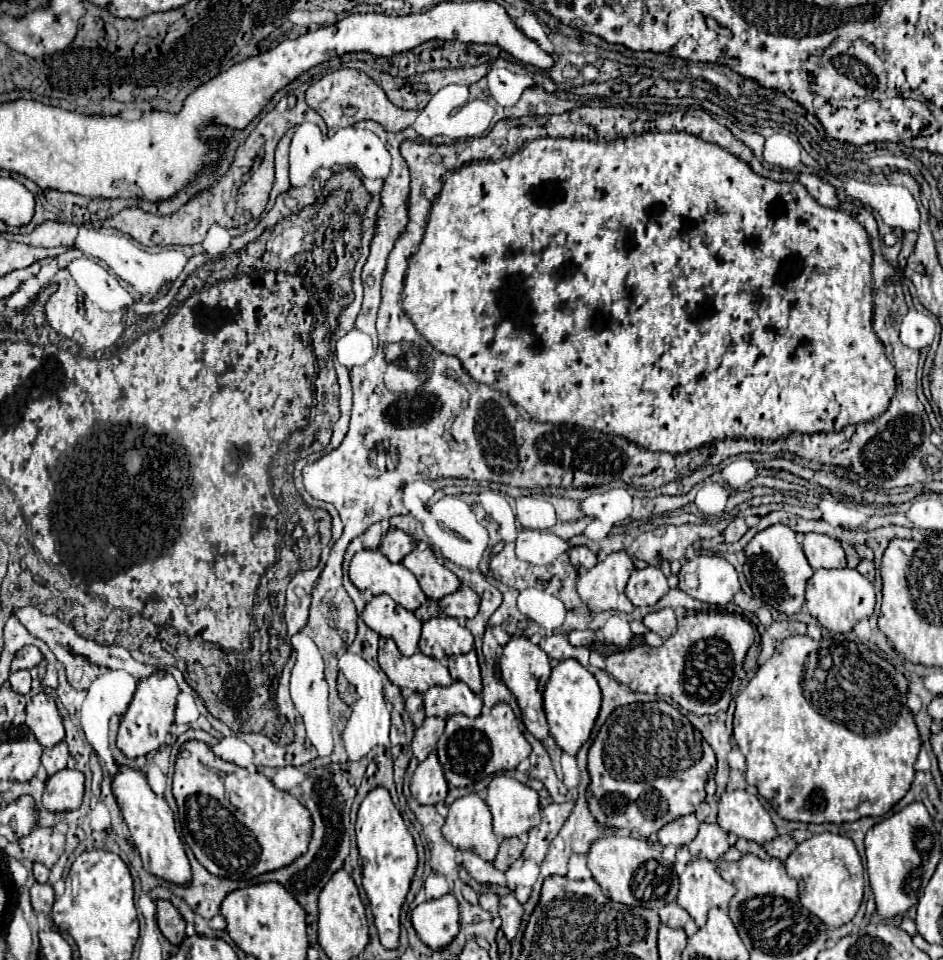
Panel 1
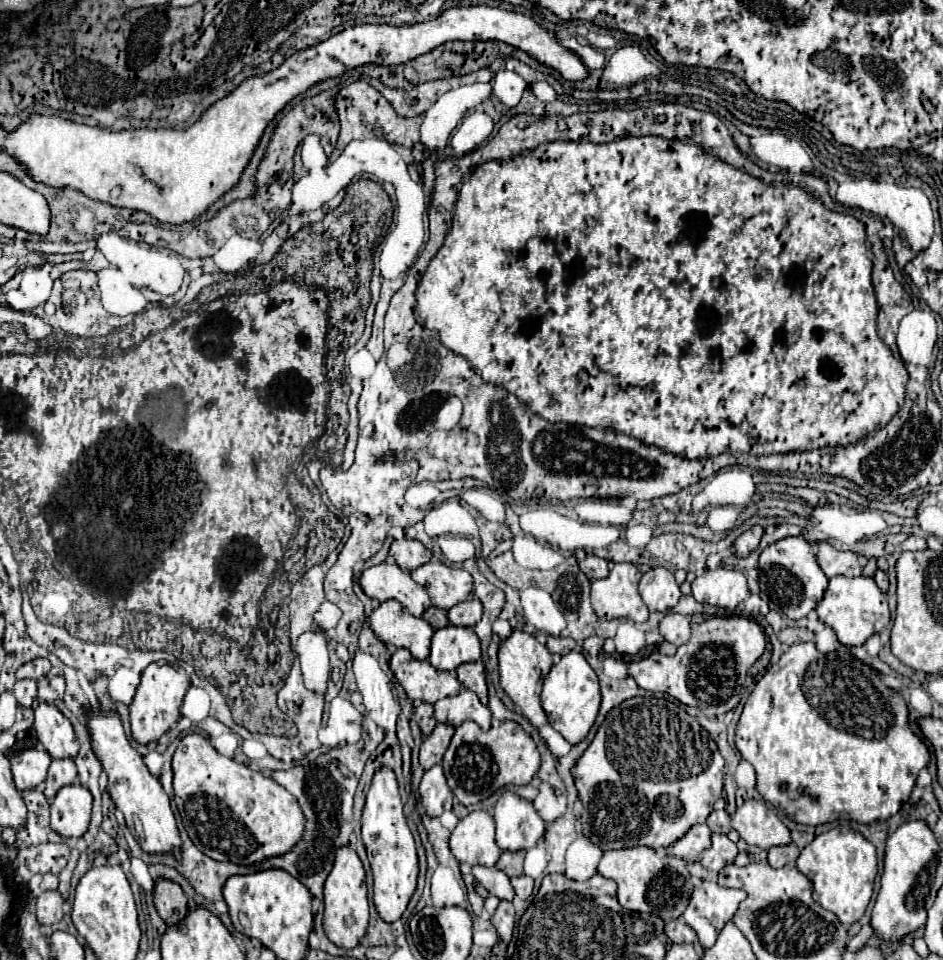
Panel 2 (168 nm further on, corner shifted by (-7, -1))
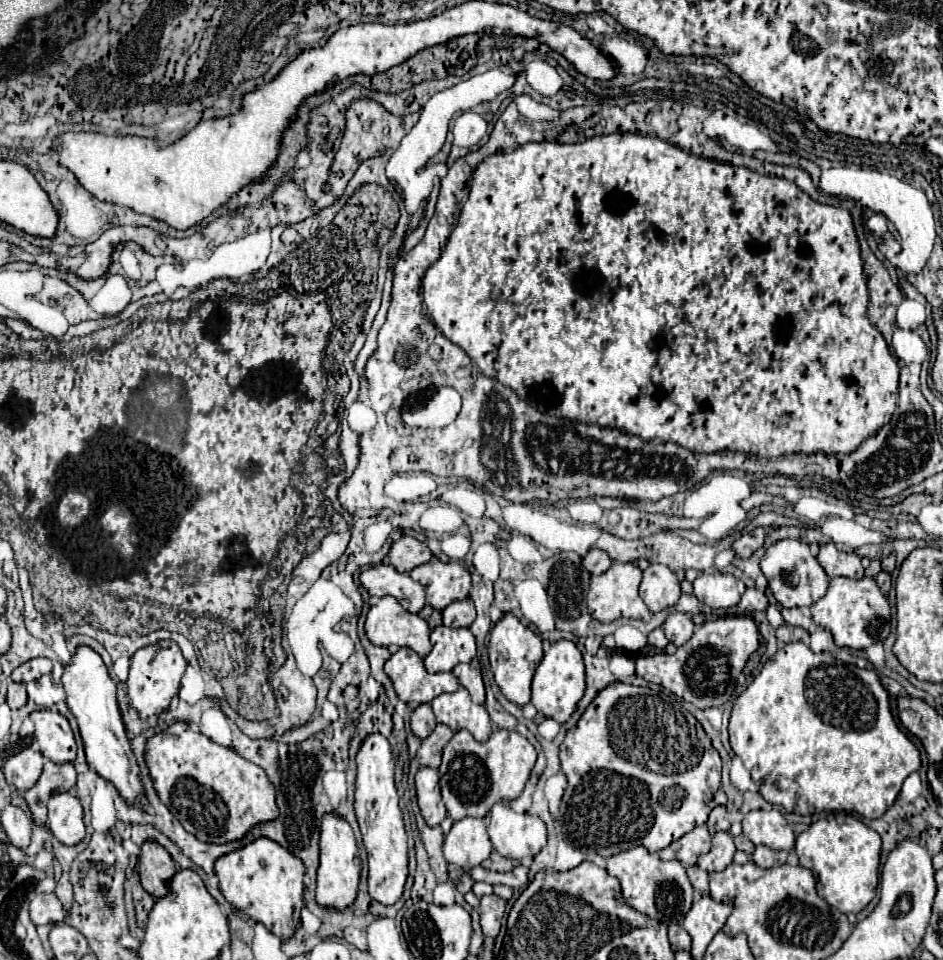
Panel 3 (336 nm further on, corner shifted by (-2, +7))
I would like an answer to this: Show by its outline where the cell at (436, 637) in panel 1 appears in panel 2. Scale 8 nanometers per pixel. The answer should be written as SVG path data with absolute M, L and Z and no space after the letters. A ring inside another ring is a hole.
M449 624L435 632L429 662L437 670L455 672L463 662L475 662L479 658L481 646L473 628L459 628Z

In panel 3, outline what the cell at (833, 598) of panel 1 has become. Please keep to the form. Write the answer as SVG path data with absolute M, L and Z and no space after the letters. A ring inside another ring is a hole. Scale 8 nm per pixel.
M830 578L826 594L810 610L814 622L828 628L838 646L862 650L874 642L882 642L890 634L890 606L874 578Z

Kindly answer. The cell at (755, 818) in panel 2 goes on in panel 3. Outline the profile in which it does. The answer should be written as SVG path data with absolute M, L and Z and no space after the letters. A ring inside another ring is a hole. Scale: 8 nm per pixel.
M750 810L744 820L744 836L752 840L756 846L764 844L774 850L792 850L794 848L794 832L780 810Z

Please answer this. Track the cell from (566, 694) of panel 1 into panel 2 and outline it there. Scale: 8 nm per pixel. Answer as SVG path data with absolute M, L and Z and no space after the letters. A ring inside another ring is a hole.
M573 650L561 656L561 660L551 668L547 678L543 680L541 706L547 714L547 720L571 744L577 744L587 736L599 712L599 702L601 702L601 692L599 692L597 674L593 672L593 668L589 666L589 662L581 652Z

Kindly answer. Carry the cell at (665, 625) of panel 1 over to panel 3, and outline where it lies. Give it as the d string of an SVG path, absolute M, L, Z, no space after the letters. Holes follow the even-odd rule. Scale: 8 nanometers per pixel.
M672 612L668 614L662 630L670 642L674 642L676 646L682 646L690 640L690 634L694 634L694 622L688 614Z

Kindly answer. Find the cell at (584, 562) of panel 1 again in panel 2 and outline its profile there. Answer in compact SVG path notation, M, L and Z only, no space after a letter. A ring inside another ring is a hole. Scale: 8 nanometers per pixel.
M587 554L579 562L579 568L587 574L589 580L599 580L599 578L605 578L609 574L609 562L603 558L597 558L593 554Z

